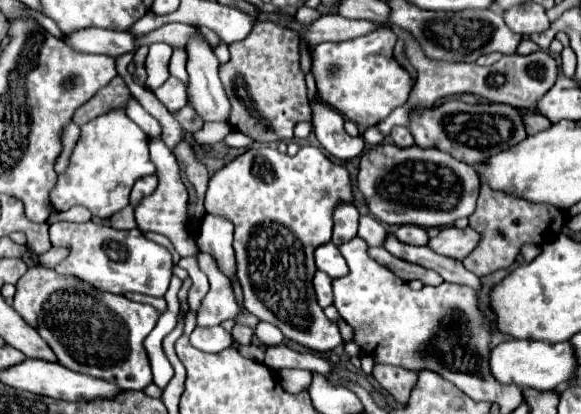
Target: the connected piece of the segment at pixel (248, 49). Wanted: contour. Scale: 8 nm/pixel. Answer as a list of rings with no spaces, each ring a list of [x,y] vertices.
[[[255,22],[251,36],[241,40],[239,44],[229,46],[231,60],[221,64],[221,80],[227,88],[227,96],[231,96],[231,126],[257,142],[281,142],[293,140],[293,128],[299,122],[311,122],[311,106],[307,100],[305,76],[299,70],[299,34],[291,28],[277,26],[275,22]]]

